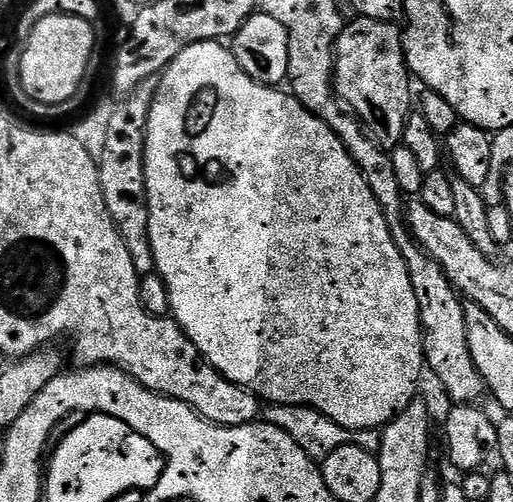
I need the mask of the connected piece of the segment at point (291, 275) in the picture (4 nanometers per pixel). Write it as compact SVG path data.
M222 41L194 42L191 46L185 47L175 59L158 75L158 86L155 99L152 102L151 111L148 114L146 138L144 140L144 182L147 185L147 206L148 206L148 240L153 252L155 269L165 280L165 288L169 288L169 304L171 305L170 317L185 332L189 340L197 348L209 365L221 376L225 376L233 384L244 386L253 394L258 394L264 403L277 406L311 406L317 412L321 412L329 420L341 424L350 430L378 431L378 426L386 427L399 415L409 404L416 401L419 390L419 377L425 374L425 359L423 356L423 326L419 322L419 305L417 296L413 292L413 284L409 280L409 268L405 268L405 260L389 232L389 224L381 212L381 204L377 196L365 184L365 176L357 168L357 164L351 158L351 153L345 148L345 144L333 132L329 124L325 124L320 118L307 110L295 95L283 88L274 86L262 86L260 82L254 82L251 77L237 64L234 54Z

